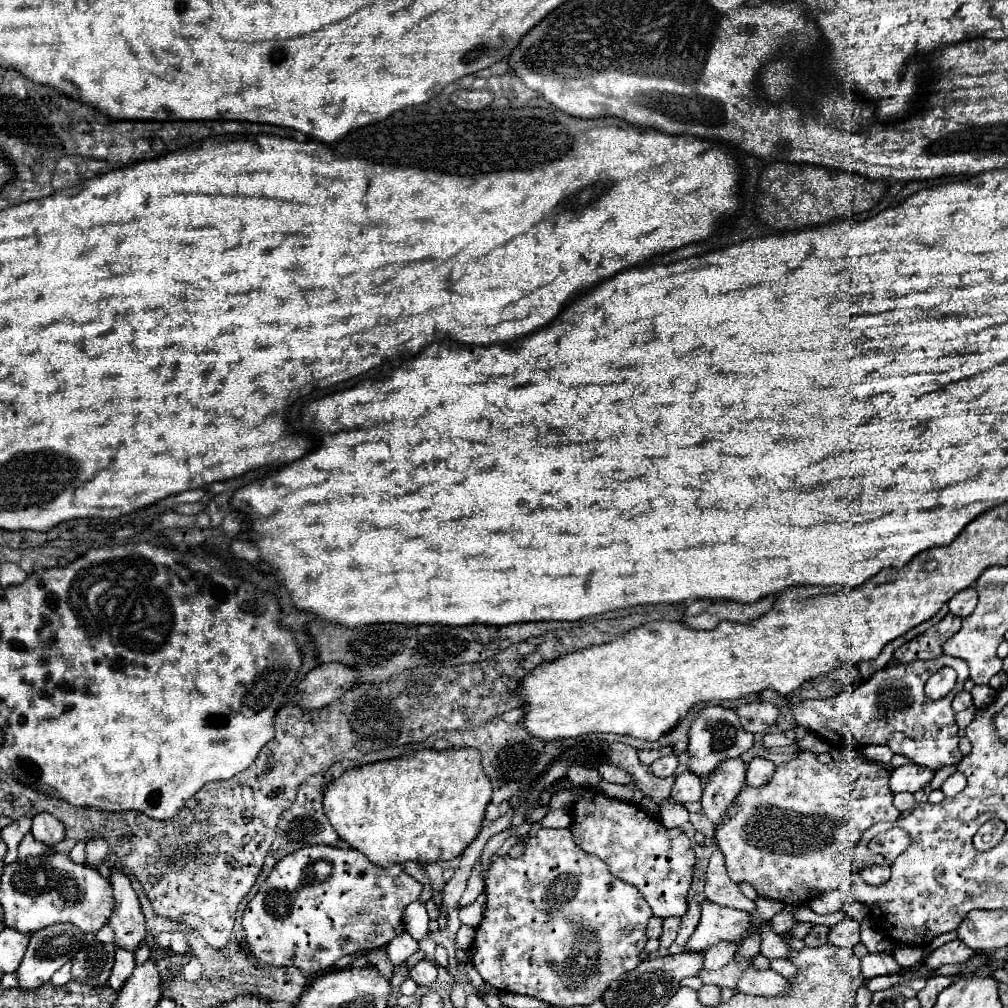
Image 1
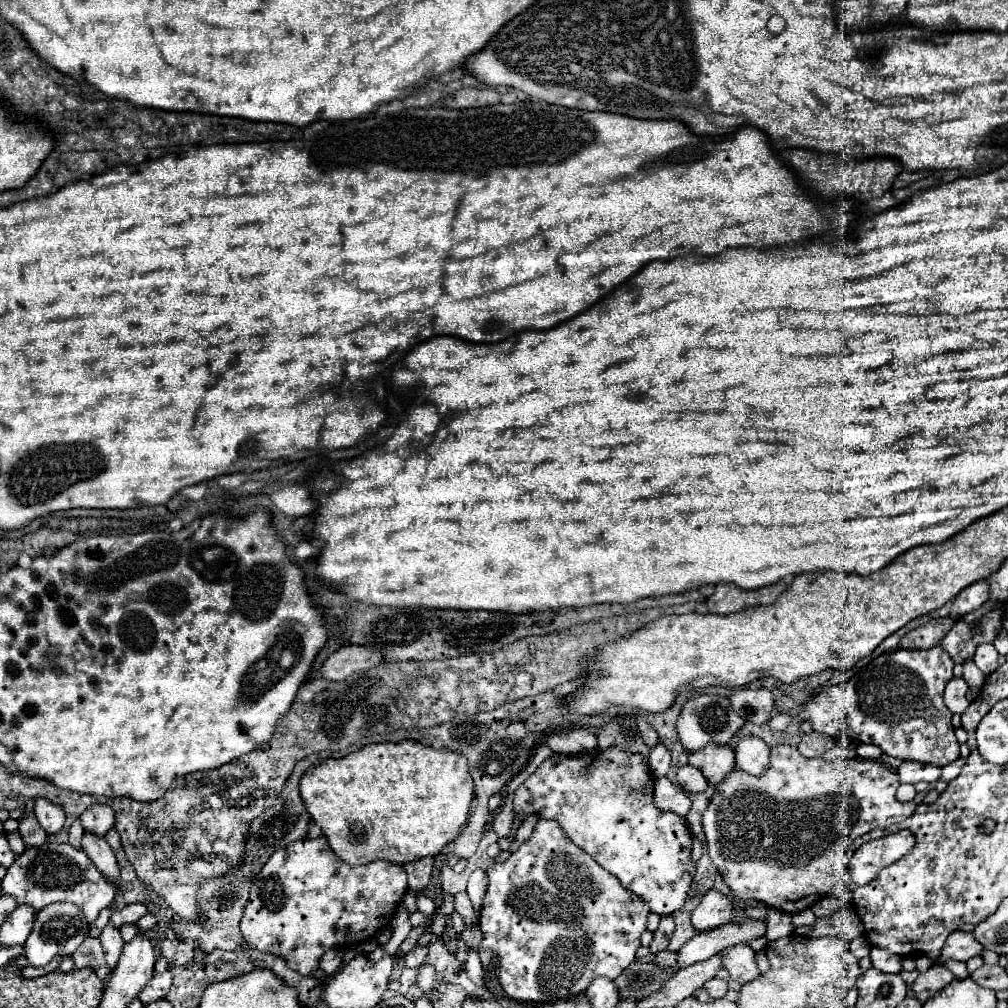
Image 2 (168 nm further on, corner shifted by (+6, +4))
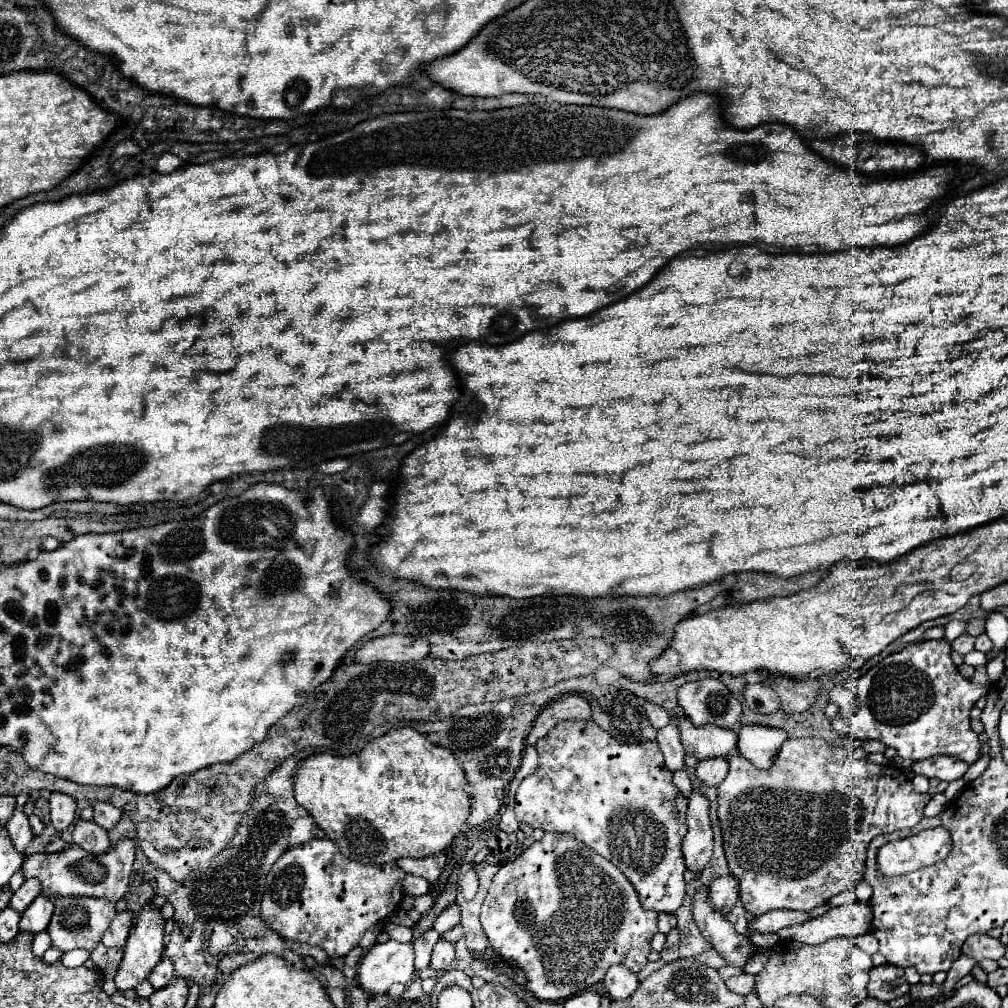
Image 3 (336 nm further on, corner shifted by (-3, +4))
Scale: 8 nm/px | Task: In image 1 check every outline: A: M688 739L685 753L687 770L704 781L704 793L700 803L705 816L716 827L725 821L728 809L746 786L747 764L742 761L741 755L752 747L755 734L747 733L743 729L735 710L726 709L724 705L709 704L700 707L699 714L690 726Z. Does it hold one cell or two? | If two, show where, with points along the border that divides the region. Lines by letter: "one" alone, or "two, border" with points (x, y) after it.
A: two, border (740, 758), (728, 758), (704, 781)

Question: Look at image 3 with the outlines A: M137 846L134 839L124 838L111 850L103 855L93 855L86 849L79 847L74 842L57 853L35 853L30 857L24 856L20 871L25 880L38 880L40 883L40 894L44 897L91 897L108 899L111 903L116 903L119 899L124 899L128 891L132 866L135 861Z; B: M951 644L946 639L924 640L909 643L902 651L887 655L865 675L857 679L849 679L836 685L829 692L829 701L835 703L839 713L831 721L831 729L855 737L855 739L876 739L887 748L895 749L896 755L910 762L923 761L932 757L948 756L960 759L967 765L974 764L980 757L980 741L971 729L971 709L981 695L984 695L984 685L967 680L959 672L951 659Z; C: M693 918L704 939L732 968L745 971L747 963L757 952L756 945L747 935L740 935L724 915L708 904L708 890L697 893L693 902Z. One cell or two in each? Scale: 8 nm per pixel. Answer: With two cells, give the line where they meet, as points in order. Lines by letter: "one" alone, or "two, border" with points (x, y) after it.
A: one
B: one
C: one

